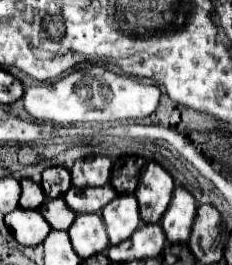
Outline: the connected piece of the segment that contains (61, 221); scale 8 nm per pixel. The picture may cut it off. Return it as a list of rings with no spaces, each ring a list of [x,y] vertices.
[[[46,199],[46,203],[40,207],[40,213],[50,223],[52,229],[68,229],[72,221],[76,219],[76,213],[64,203],[64,199]]]

